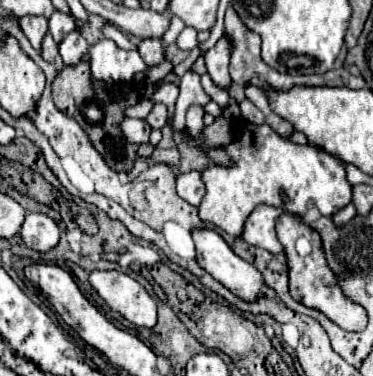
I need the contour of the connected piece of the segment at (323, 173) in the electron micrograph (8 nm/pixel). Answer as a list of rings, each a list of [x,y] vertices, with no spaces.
[[[239,118],[233,124],[231,142],[221,148],[227,152],[231,164],[217,166],[211,162],[201,172],[207,192],[199,204],[199,216],[231,236],[241,234],[247,216],[259,204],[269,204],[301,216],[307,210],[307,202],[313,200],[323,216],[333,216],[351,202],[345,166],[337,158],[311,144],[293,144],[267,124],[251,124]]]

